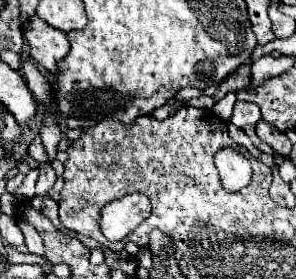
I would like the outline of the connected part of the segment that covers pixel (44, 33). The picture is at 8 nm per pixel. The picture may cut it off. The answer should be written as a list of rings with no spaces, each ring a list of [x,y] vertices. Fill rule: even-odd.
[[[38,16],[30,18],[24,38],[30,44],[30,56],[44,72],[56,74],[58,60],[62,60],[70,52],[70,42],[64,32],[52,28],[48,22],[40,20]]]

